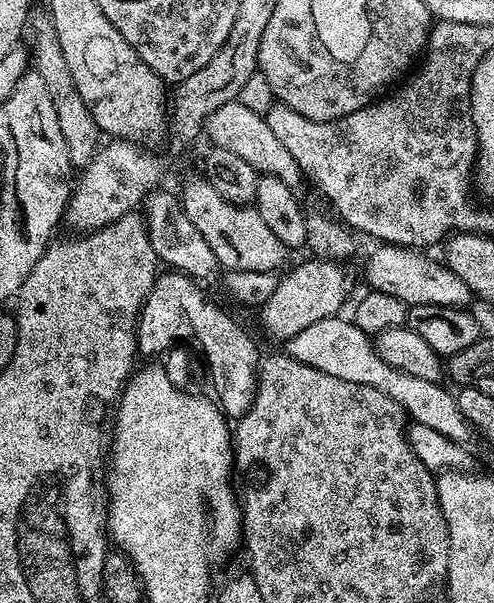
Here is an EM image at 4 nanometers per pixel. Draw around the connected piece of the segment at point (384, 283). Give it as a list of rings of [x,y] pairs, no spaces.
[[[381,244],[369,254],[365,262],[365,282],[369,290],[387,292],[387,296],[395,296],[410,306],[459,306],[468,307],[471,295],[467,284],[455,276],[448,266],[428,258],[428,253],[418,252],[407,246]]]

